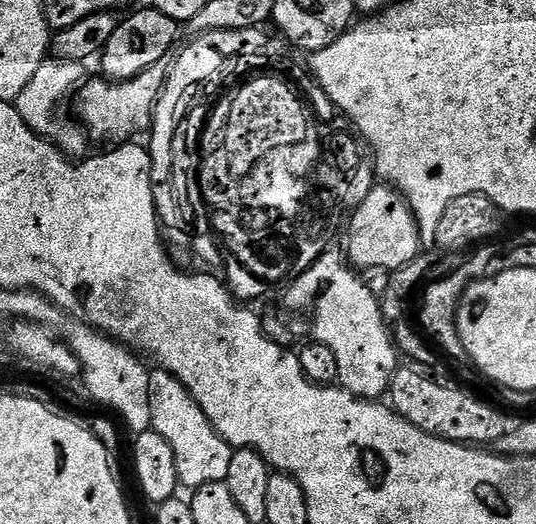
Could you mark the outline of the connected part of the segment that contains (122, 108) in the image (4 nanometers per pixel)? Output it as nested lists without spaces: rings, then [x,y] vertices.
[[[162,62],[143,70],[135,78],[120,82],[114,82],[108,78],[86,79],[75,93],[76,119],[86,133],[93,134],[97,124],[102,124],[105,128],[114,128],[115,131],[121,132],[120,139],[125,142],[140,137],[137,136],[140,132],[148,133],[153,123],[153,107],[157,105],[157,99],[165,89],[169,67],[168,63]]]

